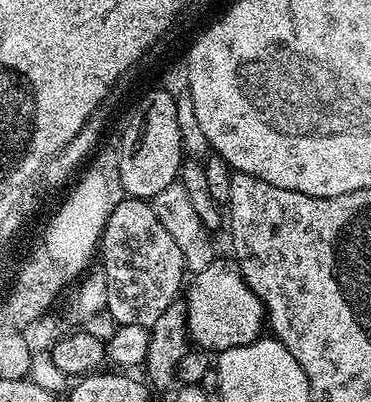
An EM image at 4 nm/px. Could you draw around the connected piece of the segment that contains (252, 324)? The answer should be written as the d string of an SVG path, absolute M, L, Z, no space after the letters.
M215 259L210 266L193 274L189 278L184 300L186 330L197 348L199 345L202 349L214 349L215 354L220 354L232 347L250 345L263 336L267 324L266 308L233 264L225 265L221 259Z

